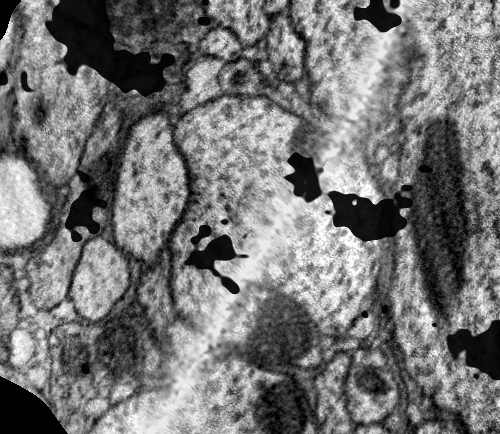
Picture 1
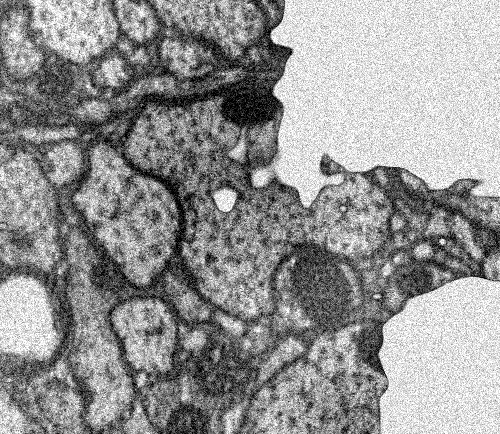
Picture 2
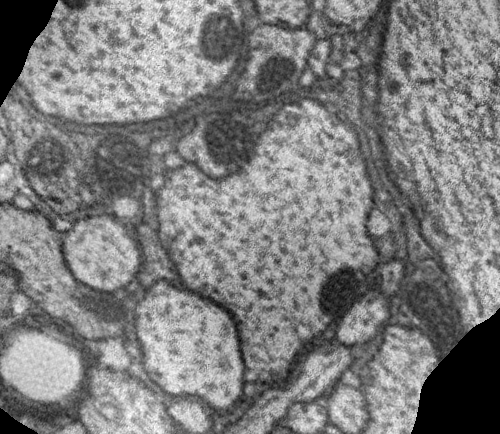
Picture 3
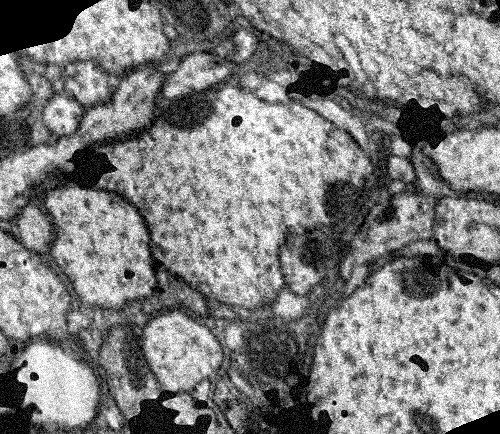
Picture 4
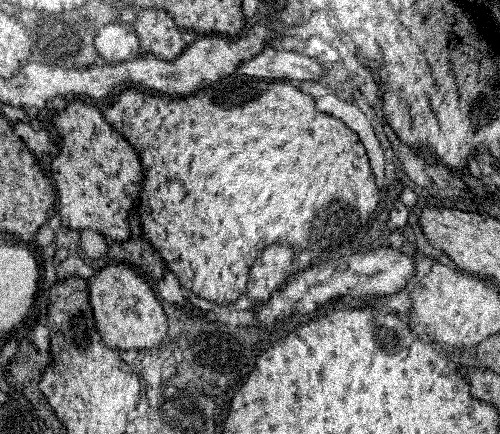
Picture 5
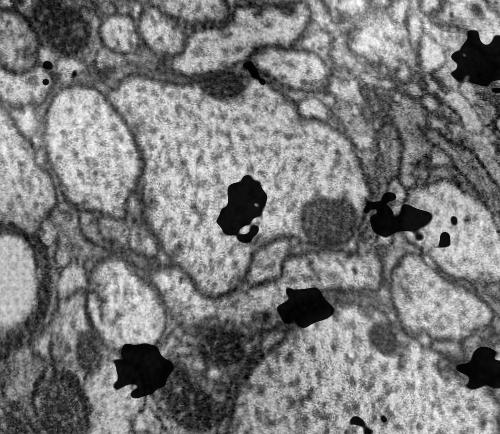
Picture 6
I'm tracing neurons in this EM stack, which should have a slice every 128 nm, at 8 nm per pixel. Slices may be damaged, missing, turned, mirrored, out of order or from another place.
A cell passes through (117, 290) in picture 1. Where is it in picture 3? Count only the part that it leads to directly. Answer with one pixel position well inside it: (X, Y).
(99, 250)

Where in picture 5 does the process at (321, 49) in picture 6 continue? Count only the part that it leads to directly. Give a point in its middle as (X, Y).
(315, 47)

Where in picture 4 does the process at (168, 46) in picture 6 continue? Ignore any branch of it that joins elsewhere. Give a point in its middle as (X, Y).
(87, 81)

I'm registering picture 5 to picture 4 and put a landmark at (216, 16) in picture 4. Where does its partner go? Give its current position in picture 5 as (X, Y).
(302, 24)

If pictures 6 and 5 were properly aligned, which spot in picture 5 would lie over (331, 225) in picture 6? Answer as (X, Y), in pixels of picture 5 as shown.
(334, 226)

